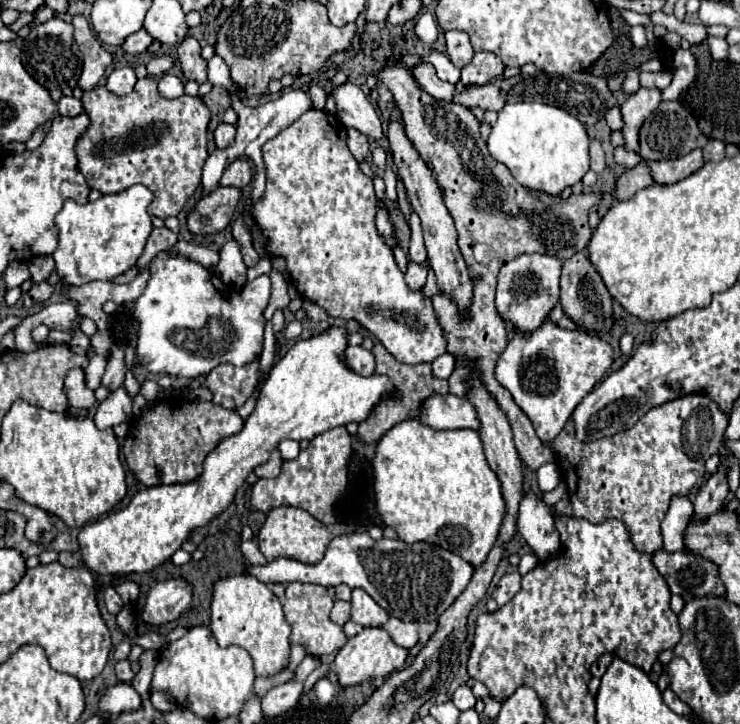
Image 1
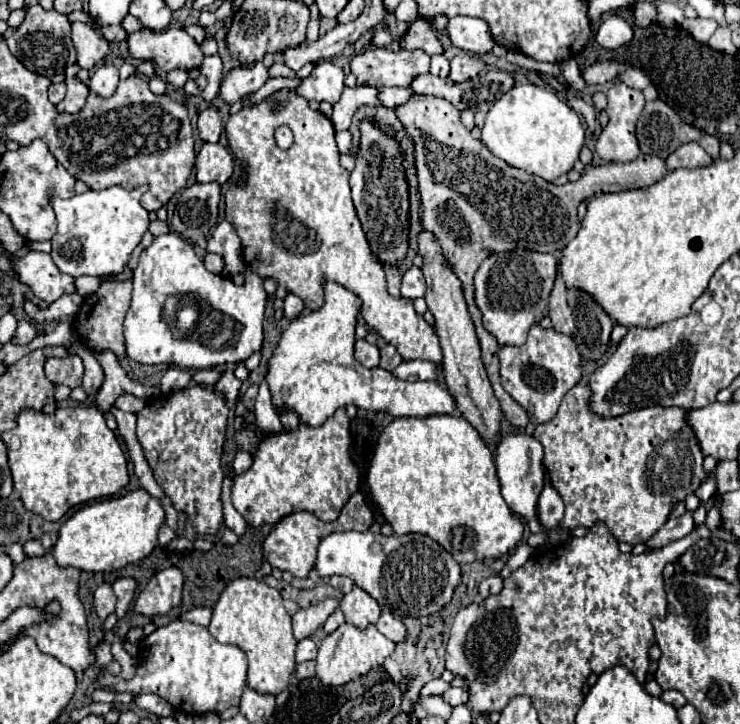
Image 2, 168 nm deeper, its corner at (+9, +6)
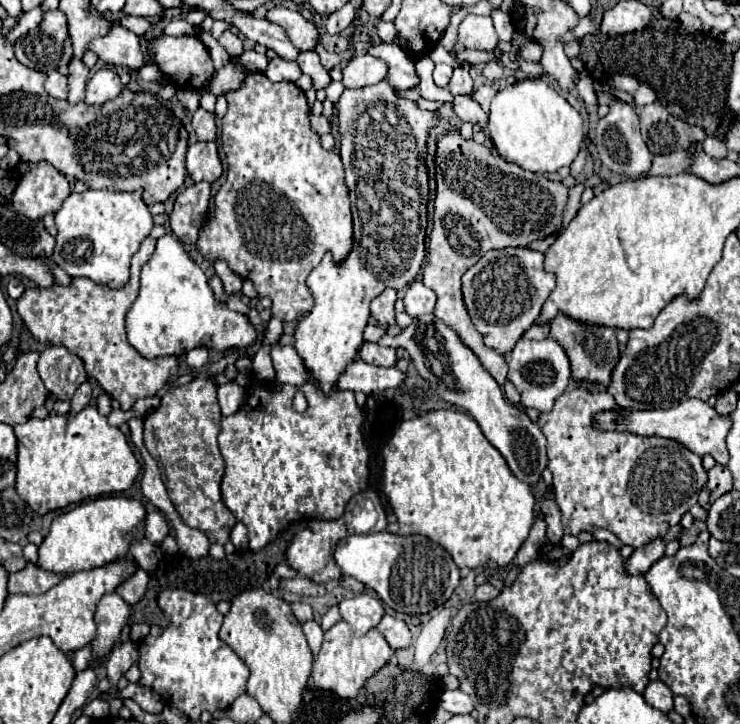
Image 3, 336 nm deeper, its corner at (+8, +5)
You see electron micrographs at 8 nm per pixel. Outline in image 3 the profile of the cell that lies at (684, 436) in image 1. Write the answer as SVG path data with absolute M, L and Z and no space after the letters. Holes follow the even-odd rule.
M578 387L570 393L562 393L552 411L540 413L538 425L546 435L548 469L554 475L554 497L562 513L564 533L580 535L582 531L594 531L596 525L598 529L602 527L612 531L624 545L638 549L654 539L664 537L670 527L678 525L682 515L696 505L698 493L706 483L706 471L702 467L702 459L678 441L662 437L638 437L620 431L598 431L590 425L596 411L616 407L618 405L610 393L588 393L586 389Z

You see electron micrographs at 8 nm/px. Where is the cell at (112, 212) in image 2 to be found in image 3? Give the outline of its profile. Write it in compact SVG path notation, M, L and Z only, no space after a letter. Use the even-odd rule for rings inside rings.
M94 191L70 193L56 211L56 249L52 261L70 277L88 277L96 285L120 289L130 277L130 259L140 249L140 243L150 235L154 223L142 201L142 191Z

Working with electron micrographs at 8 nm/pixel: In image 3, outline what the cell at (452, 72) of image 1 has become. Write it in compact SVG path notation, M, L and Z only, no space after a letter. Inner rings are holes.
M438 63L436 69L434 69L434 83L438 87L448 87L450 77L452 77L452 67L444 65L444 63Z

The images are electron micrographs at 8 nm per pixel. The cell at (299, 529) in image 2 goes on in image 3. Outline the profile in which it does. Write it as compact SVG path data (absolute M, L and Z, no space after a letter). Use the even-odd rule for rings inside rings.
M342 517L338 521L312 521L304 531L300 531L292 539L288 553L286 553L288 565L292 569L296 569L298 575L308 577L316 583L328 583L332 579L342 579L342 573L340 573L340 569L332 557L332 549L336 547L336 541L344 539L346 535L350 535L350 527Z

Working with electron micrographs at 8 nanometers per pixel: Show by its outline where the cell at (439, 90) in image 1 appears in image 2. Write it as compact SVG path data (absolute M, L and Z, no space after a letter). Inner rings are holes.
M367 48L363 54L353 56L351 72L359 84L375 84L375 86L399 86L409 88L415 76L429 72L429 56L423 50L393 50L393 48Z

